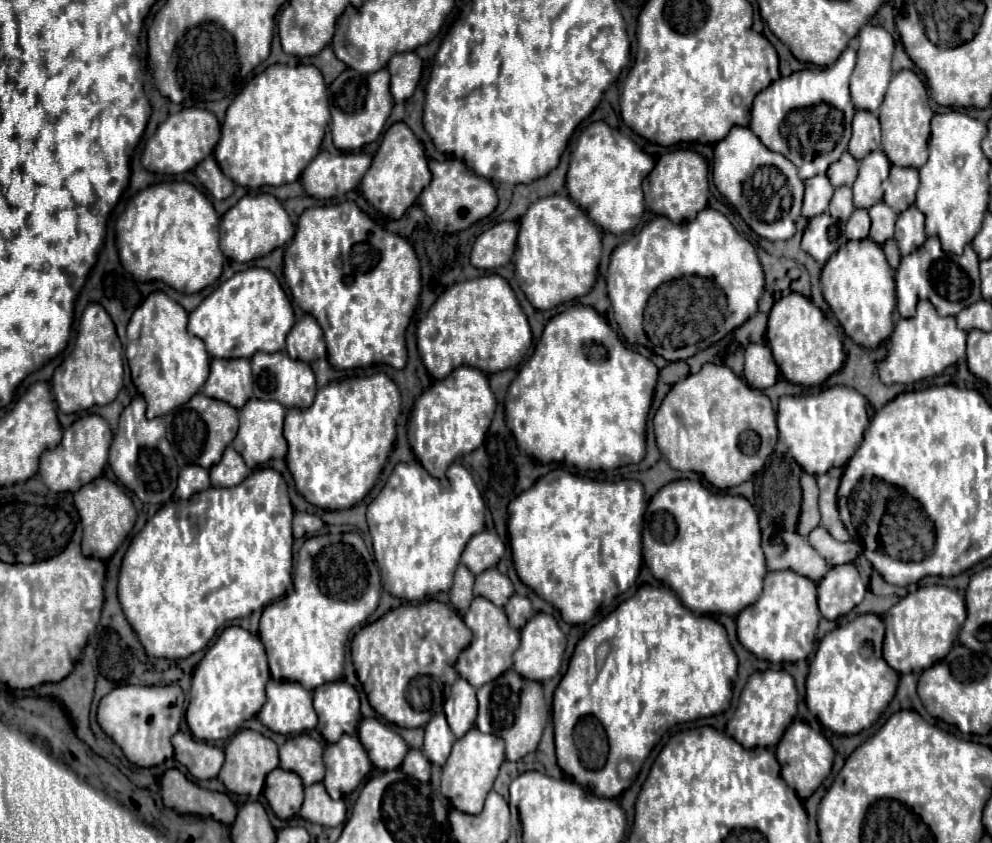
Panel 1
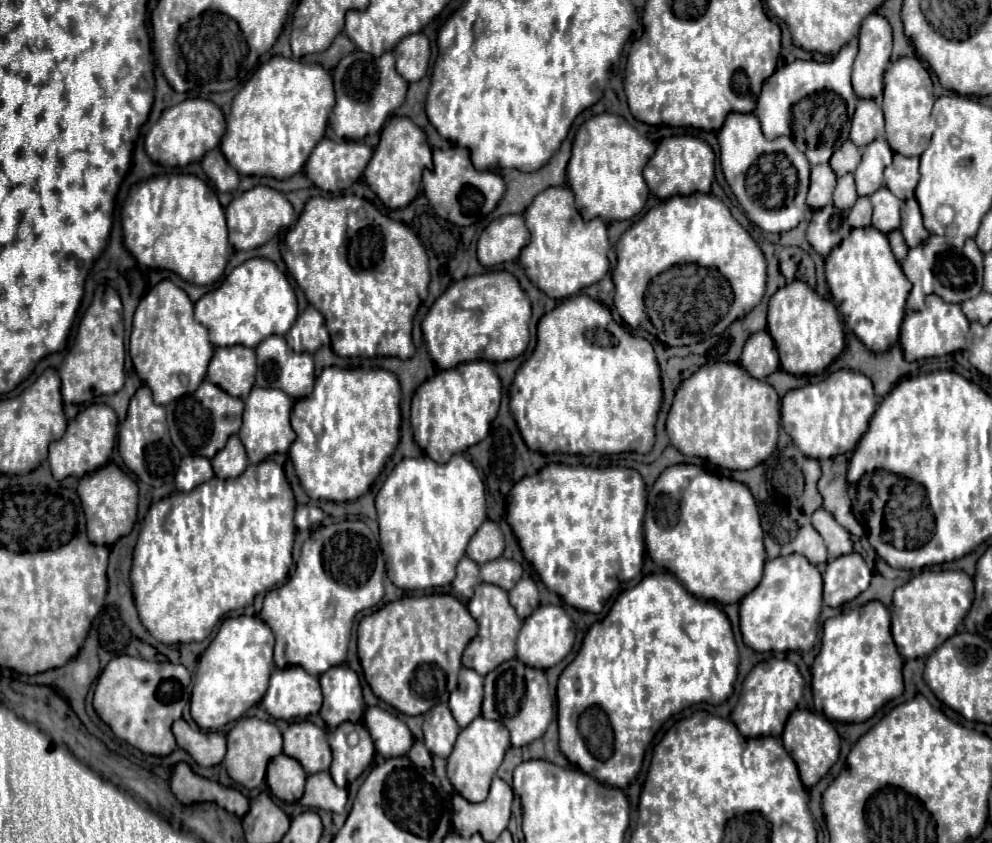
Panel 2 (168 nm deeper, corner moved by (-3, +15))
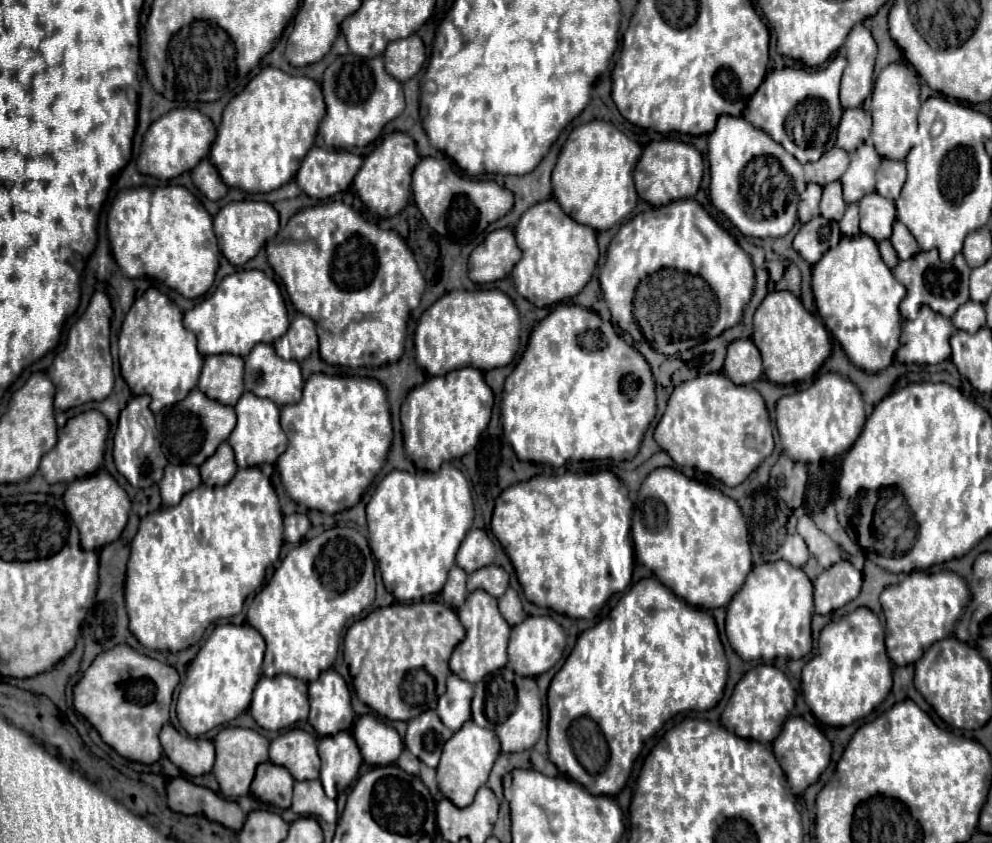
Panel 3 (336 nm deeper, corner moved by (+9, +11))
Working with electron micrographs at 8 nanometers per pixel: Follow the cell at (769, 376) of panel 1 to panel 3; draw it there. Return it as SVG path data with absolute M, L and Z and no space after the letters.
M736 339L728 345L724 375L728 375L736 385L750 385L762 377L760 351L750 339Z

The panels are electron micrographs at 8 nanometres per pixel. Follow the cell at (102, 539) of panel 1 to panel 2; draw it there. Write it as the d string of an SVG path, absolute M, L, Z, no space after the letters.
M108 463L100 469L96 469L94 473L88 473L80 479L78 483L78 495L80 495L80 501L82 501L82 509L84 509L84 515L86 515L86 525L88 525L88 537L94 545L114 545L120 537L128 535L138 519L138 485L114 463Z

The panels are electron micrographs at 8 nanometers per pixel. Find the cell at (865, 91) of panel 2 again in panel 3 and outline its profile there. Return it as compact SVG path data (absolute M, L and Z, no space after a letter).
M854 25L846 39L846 59L848 65L840 83L840 103L842 107L860 107L864 99L872 93L872 73L876 61L876 41L872 33L862 25Z

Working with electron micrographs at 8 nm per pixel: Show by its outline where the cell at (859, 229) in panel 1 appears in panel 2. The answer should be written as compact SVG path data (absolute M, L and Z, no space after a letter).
M858 197L856 205L848 213L848 223L852 227L870 227L870 217L872 217L872 205L868 197Z

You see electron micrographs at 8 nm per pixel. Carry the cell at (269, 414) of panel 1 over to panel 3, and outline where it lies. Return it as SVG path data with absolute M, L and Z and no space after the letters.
M246 391L246 393L242 393L242 397L234 409L236 409L238 423L228 437L228 443L234 449L238 467L242 469L242 467L256 467L262 463L276 463L276 459L288 447L288 439L286 439L286 435L280 427L280 419L278 419L280 417L278 405L274 401L268 401L264 397L256 397Z

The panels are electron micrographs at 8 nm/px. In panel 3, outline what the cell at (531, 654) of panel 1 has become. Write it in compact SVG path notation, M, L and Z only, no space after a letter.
M530 615L520 625L512 627L512 635L508 643L508 667L512 667L516 675L538 677L540 673L552 669L560 661L564 647L566 647L566 633L552 617Z

